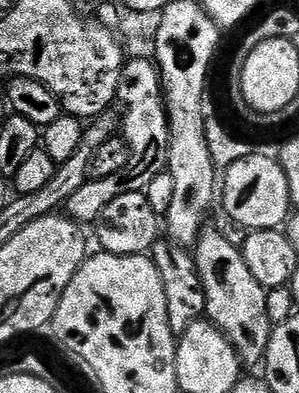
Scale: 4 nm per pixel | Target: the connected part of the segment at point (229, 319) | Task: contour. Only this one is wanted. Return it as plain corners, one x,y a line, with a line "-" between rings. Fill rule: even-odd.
205,225
201,229
194,248
194,258
202,289
206,293
204,313
208,322
213,323
225,335
245,368
259,368
268,351
268,342
274,326
266,313
268,291
258,285
257,279
250,274
243,250
237,244
235,247
212,225

